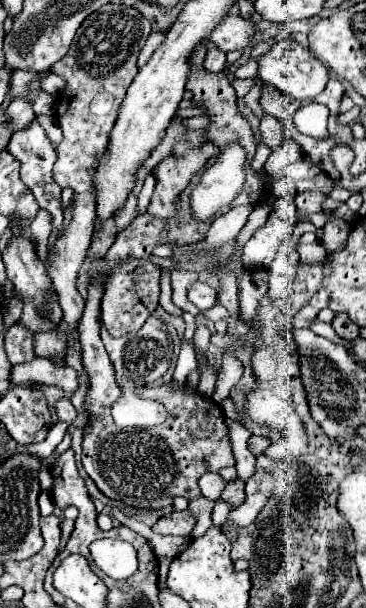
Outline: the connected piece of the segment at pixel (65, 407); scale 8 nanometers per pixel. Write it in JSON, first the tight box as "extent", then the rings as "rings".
{"extent":[54,397,78,425],"rings":[[[63,397],[61,400],[58,400],[55,403],[54,407],[59,421],[66,422],[69,425],[71,425],[71,423],[78,415],[77,410],[72,405],[71,401],[68,400],[66,397]]]}

